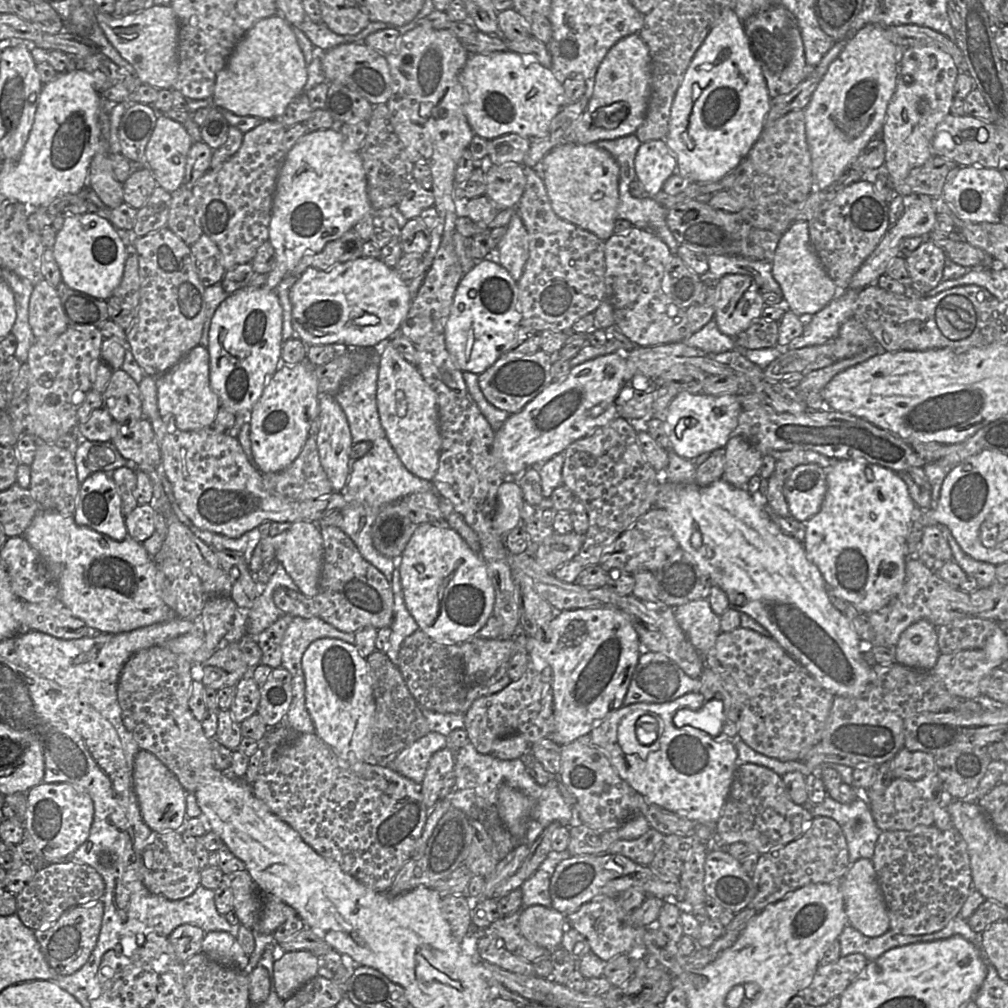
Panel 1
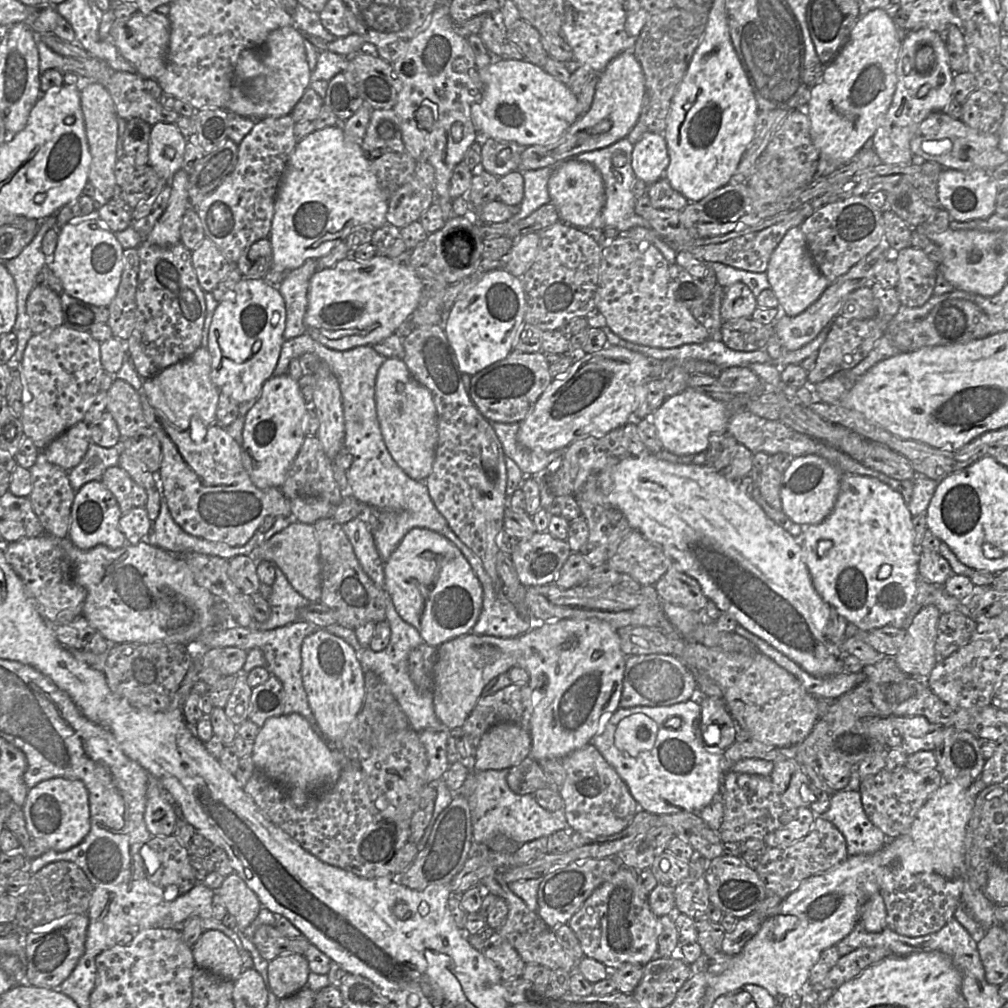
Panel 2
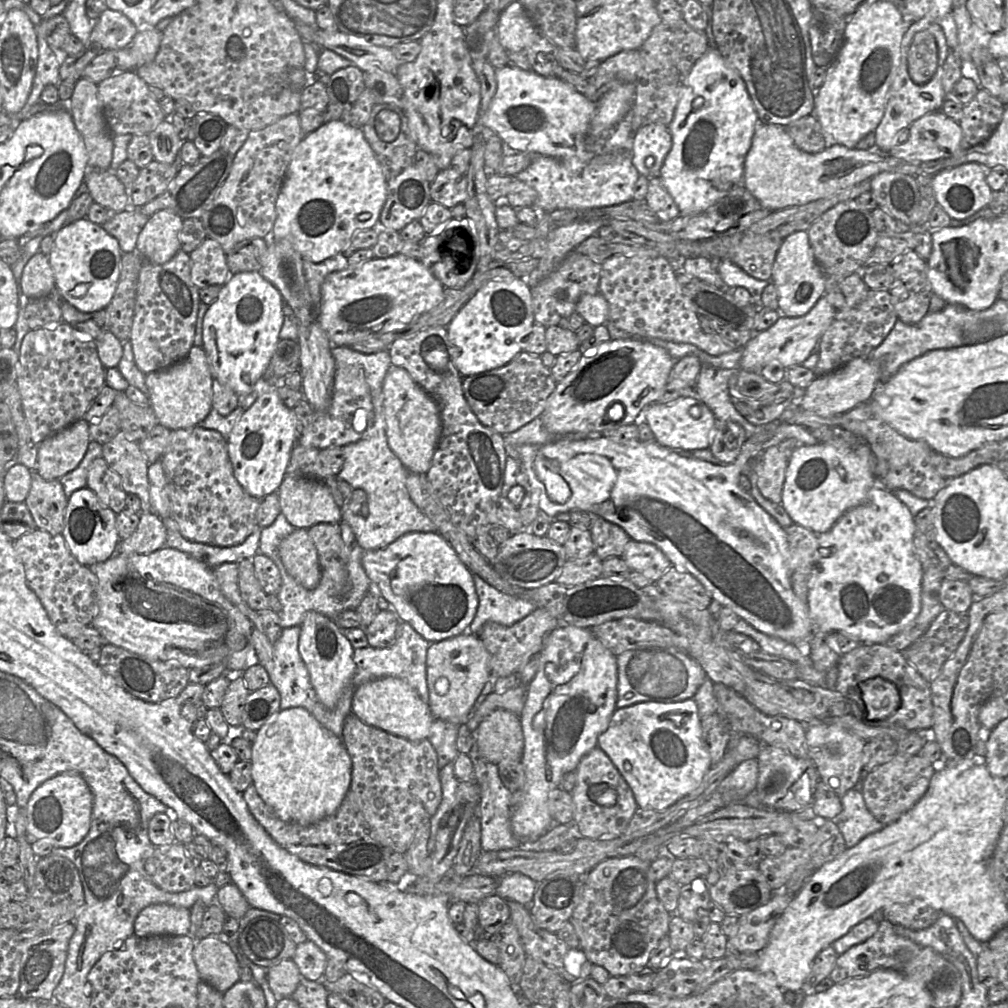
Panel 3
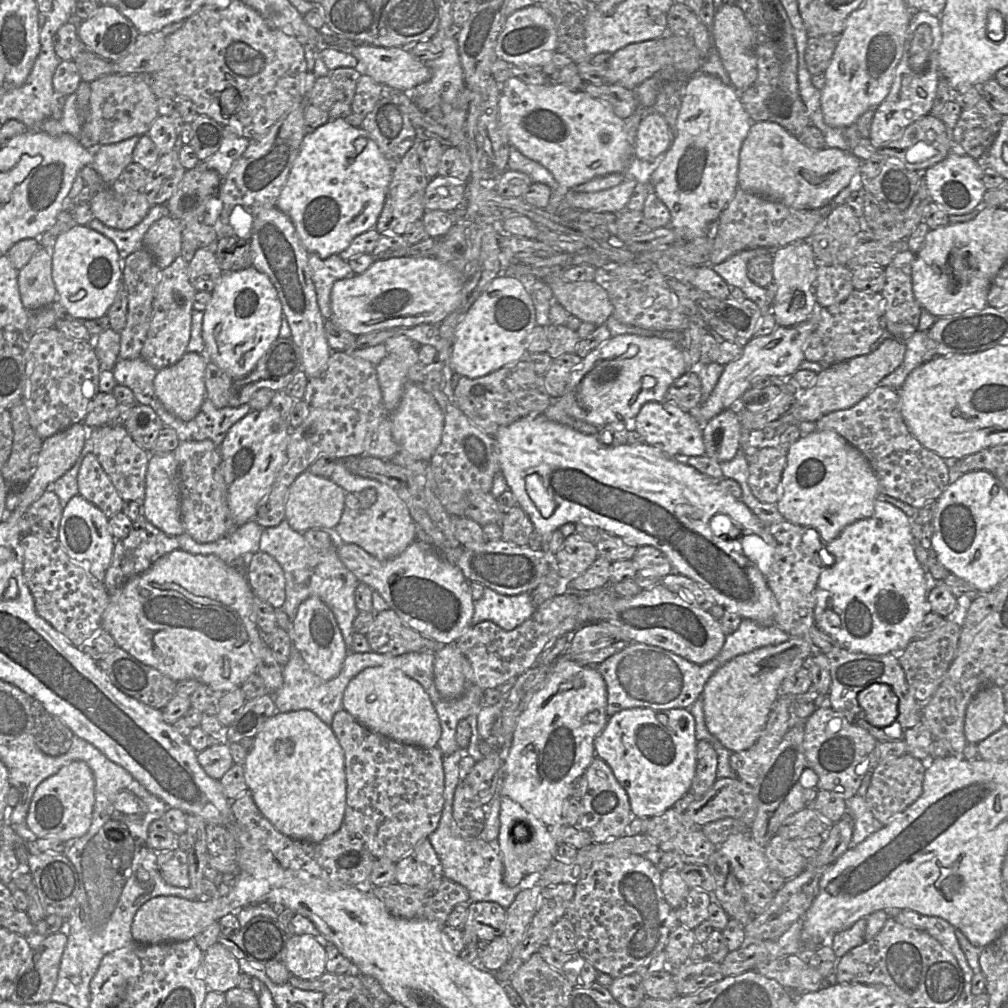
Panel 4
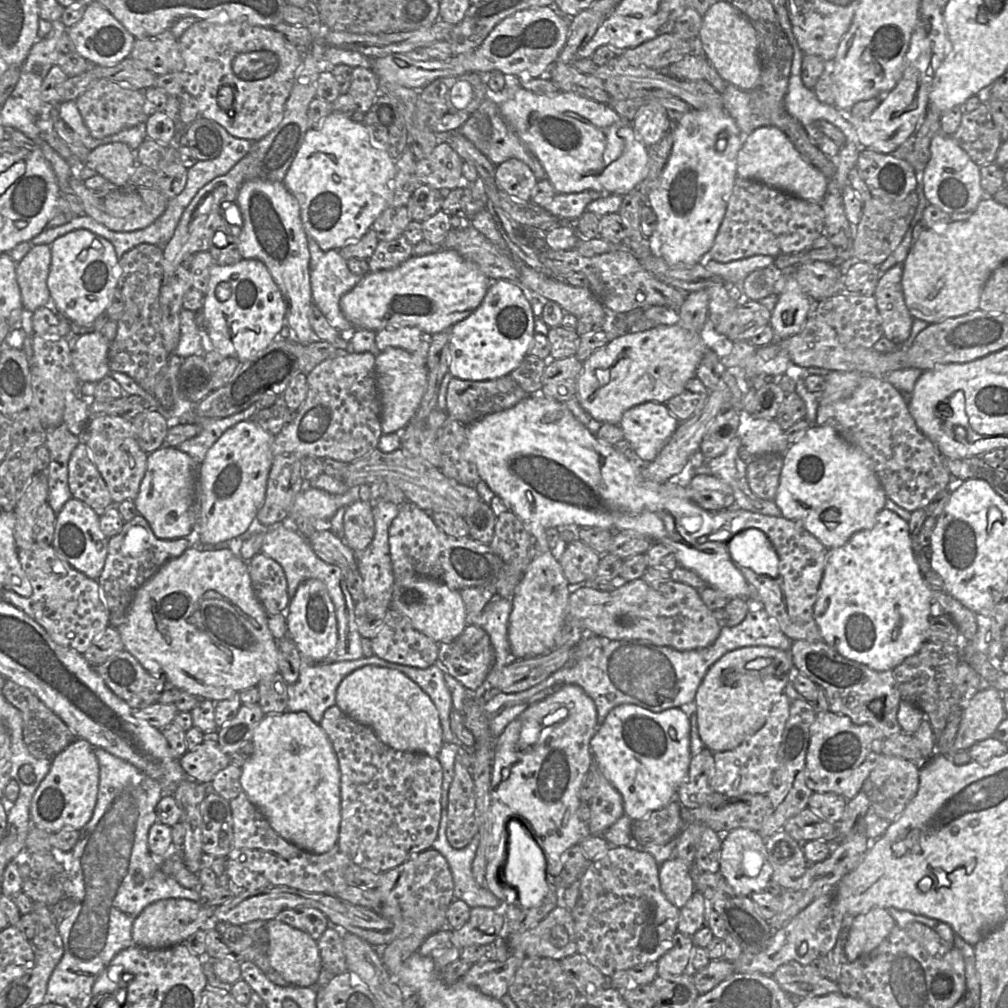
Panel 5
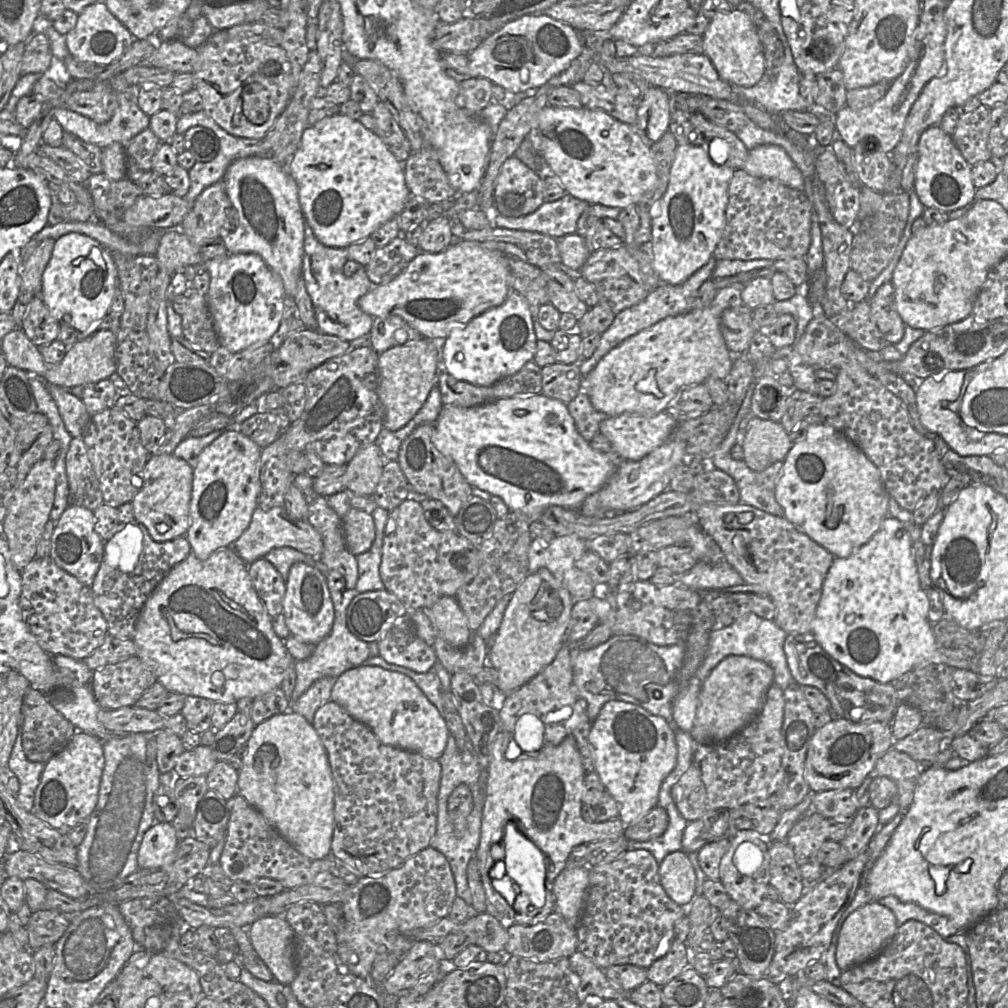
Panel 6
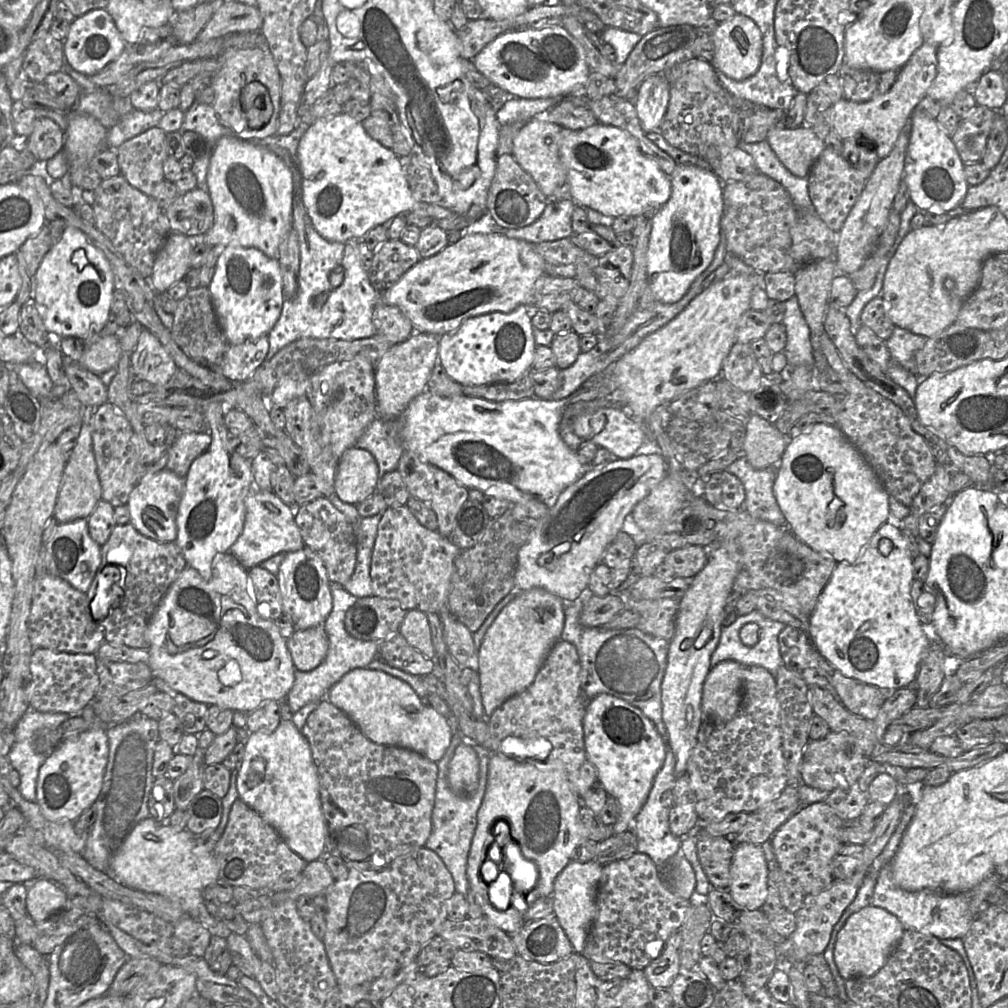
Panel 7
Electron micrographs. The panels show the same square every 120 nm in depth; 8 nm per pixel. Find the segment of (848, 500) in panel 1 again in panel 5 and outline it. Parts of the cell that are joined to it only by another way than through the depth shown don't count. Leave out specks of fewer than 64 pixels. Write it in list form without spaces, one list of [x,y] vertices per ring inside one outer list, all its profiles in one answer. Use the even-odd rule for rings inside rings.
[[[883,508],[878,513],[872,529],[859,531],[843,546],[828,549],[814,604],[814,619],[822,641],[841,656],[875,671],[893,670],[907,657],[917,653],[927,641],[930,602],[934,596],[916,561],[909,522],[895,512]],[[751,646],[733,650],[717,660],[705,674],[696,697],[699,736],[711,752],[733,750],[765,724],[777,697],[798,673],[790,650]]]

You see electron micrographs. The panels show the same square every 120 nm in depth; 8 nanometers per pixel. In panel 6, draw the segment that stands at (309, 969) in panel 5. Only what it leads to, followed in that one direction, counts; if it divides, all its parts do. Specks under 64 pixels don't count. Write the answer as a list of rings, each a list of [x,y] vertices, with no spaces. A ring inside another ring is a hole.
[[[265,916],[249,927],[249,939],[276,981],[290,985],[296,976],[295,932],[283,916]]]

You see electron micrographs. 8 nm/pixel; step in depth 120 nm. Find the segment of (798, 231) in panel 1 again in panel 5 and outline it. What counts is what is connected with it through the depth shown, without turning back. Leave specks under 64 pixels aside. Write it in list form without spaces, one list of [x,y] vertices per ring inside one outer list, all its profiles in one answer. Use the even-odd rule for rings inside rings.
[[[787,275],[784,291],[778,296],[775,308],[771,311],[769,325],[775,340],[784,340],[798,334],[808,317],[815,313],[817,301],[810,298],[792,275]]]

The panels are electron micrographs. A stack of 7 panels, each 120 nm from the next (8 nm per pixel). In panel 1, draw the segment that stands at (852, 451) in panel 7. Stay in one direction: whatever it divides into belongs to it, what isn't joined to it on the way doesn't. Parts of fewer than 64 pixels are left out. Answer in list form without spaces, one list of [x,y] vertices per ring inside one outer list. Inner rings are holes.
[[[817,464],[798,465],[783,489],[790,515],[806,522],[821,509],[827,491],[826,470]]]

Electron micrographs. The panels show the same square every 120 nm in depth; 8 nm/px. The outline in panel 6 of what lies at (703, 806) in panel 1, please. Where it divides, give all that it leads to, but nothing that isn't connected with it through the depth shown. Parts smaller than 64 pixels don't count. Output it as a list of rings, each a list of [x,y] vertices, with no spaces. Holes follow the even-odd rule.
[[[608,701],[592,722],[588,741],[595,771],[606,791],[617,801],[618,818],[625,826],[657,807],[661,784],[677,763],[675,732],[664,718],[631,703]]]

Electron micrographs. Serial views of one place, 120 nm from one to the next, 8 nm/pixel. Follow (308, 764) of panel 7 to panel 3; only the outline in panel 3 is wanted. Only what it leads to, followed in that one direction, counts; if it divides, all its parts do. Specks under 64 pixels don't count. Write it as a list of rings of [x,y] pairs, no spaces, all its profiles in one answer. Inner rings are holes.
[[[303,707],[280,710],[256,731],[251,746],[252,784],[278,818],[301,826],[333,815],[351,782],[352,762],[337,737]]]

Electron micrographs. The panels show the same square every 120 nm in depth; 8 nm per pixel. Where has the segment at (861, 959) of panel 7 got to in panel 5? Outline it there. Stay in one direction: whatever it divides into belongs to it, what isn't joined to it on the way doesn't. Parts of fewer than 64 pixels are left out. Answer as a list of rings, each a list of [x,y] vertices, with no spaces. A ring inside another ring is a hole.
[[[873,908],[856,916],[845,944],[846,961],[853,962],[878,947],[895,925],[896,922],[885,908]]]

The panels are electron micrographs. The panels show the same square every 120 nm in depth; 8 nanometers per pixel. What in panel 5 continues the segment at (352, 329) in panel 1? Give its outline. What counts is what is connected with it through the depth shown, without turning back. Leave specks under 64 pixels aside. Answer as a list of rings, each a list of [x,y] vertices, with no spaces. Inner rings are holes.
[[[449,249],[423,256],[411,256],[399,266],[378,272],[369,272],[339,301],[340,309],[354,329],[377,332],[388,327],[417,327],[434,335],[450,330],[457,322],[469,316],[483,301],[491,280],[472,261]]]

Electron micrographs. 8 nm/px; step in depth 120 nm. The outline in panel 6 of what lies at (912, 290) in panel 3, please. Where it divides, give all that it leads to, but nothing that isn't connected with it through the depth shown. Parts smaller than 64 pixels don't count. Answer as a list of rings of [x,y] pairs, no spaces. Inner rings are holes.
[[[891,281],[882,284],[877,289],[874,296],[869,300],[869,306],[873,322],[884,339],[889,344],[897,344],[903,338],[906,324],[897,311]]]

